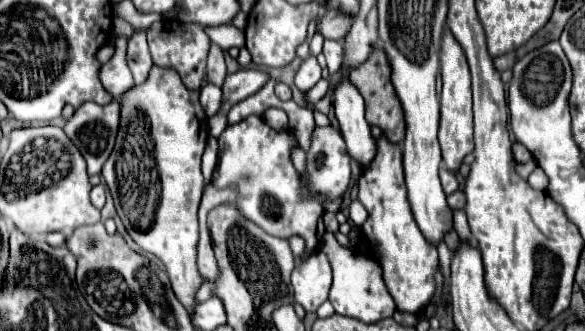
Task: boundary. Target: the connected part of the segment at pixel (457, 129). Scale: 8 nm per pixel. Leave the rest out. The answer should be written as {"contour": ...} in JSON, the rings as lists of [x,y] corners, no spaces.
{"contour":[[[447,30],[443,34],[443,50],[441,50],[441,76],[443,76],[443,92],[441,92],[441,126],[439,126],[439,144],[443,152],[443,164],[449,172],[459,172],[463,158],[475,150],[473,142],[473,110],[471,110],[471,76],[469,66],[459,42]]]}

